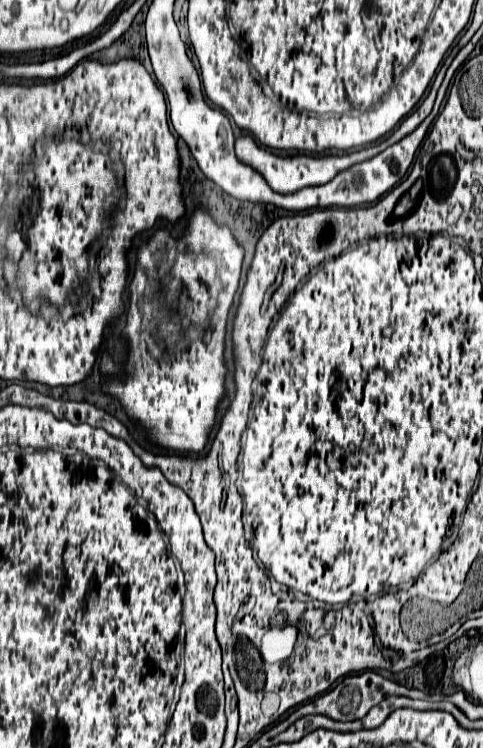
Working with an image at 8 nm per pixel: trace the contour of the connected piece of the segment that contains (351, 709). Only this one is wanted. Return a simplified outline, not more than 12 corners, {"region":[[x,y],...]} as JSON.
{"region":[[375,671],[347,675],[313,701],[335,721],[363,719],[385,699]]}

